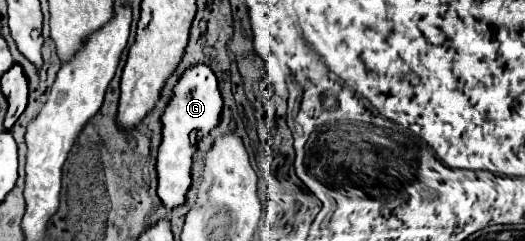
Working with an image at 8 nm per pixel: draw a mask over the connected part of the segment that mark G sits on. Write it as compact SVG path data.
M205 64L187 66L187 70L173 88L171 100L167 102L161 114L161 146L157 150L155 166L159 176L157 194L167 208L175 208L185 202L185 194L191 186L191 166L197 150L195 144L201 136L205 136L213 128L213 122L219 122L221 106L223 100L213 70Z

